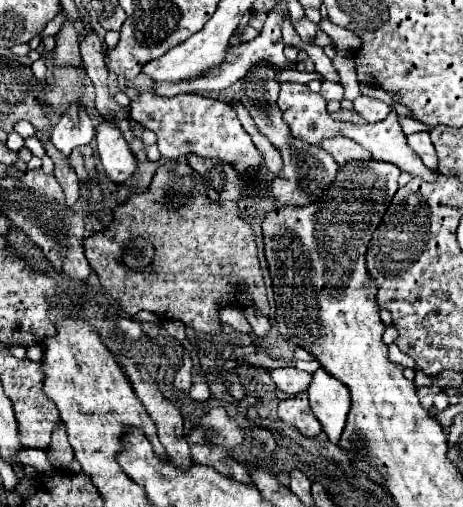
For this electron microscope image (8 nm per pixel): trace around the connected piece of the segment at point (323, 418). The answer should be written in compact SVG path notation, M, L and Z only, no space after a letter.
M318 368L312 374L308 396L310 396L310 408L314 416L320 420L322 430L328 434L332 444L338 444L340 434L344 430L344 418L350 410L348 388L340 384L340 380L332 378L332 374Z

